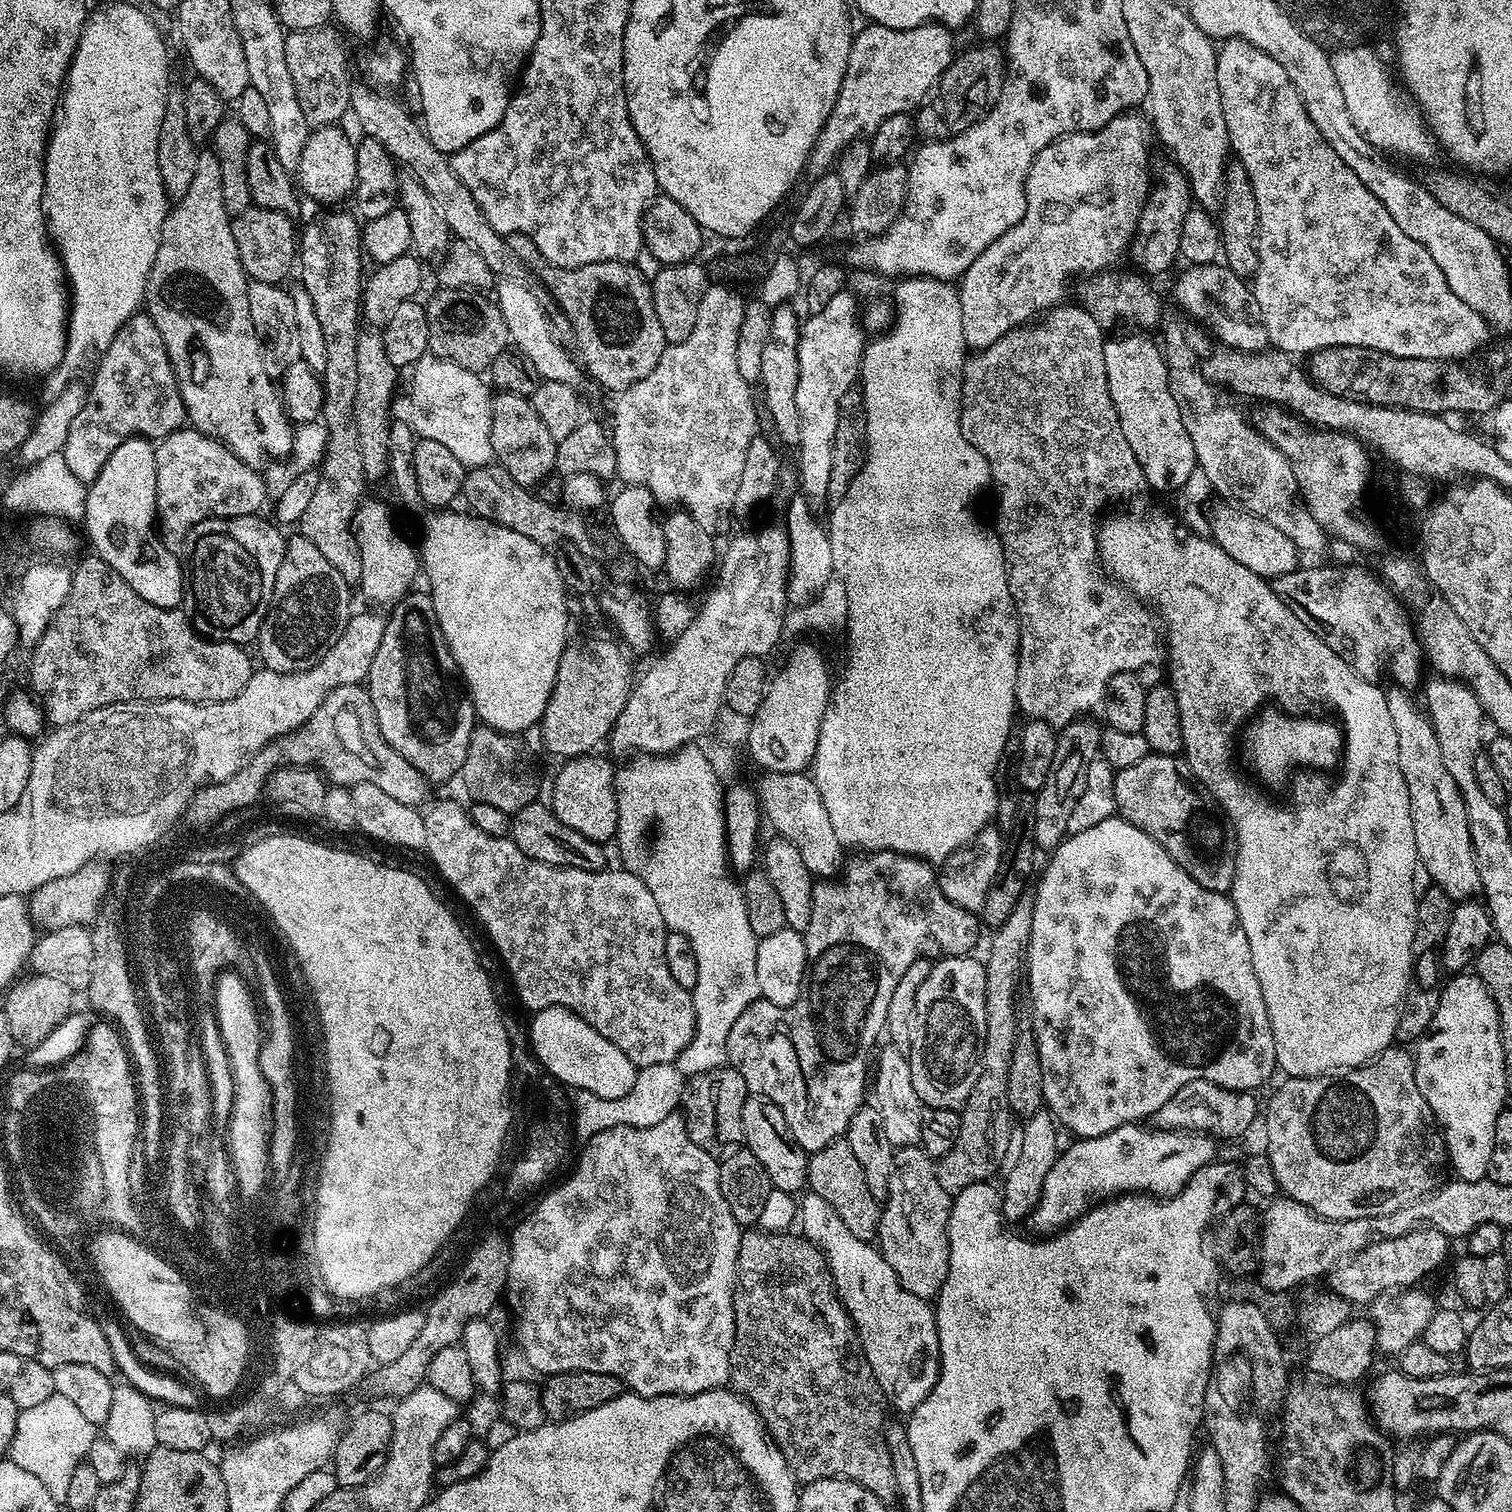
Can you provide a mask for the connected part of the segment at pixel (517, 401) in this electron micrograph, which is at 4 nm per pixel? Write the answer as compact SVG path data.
M509 392L497 393L491 404L491 446L494 458L519 485L535 487L556 465L558 443L551 437L542 418L534 413L531 401L527 397L512 395Z

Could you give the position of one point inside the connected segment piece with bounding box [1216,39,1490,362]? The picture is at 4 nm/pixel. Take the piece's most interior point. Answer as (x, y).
(1334, 269)

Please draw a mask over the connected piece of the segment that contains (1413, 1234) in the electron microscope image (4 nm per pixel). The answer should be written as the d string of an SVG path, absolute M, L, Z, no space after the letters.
M1417 1226L1401 1236L1377 1238L1331 1273L1331 1291L1353 1305L1364 1306L1382 1292L1419 1285L1423 1276L1430 1275L1447 1258L1448 1244L1449 1237L1431 1226Z

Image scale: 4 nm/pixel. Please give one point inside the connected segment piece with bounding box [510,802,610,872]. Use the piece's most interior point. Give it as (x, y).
(535, 829)

